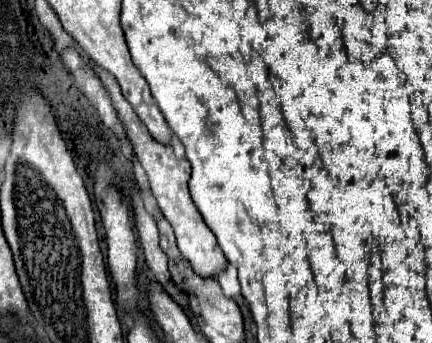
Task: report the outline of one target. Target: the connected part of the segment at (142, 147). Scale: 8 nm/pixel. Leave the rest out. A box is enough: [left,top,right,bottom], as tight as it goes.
[90,60,226,276]

